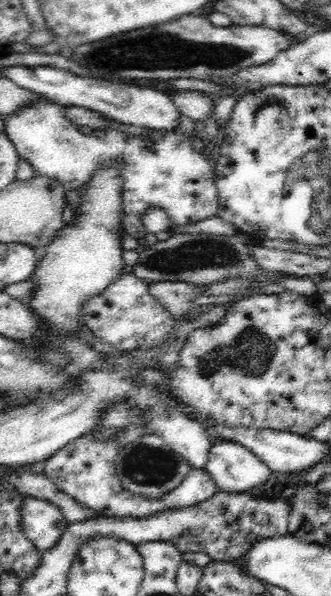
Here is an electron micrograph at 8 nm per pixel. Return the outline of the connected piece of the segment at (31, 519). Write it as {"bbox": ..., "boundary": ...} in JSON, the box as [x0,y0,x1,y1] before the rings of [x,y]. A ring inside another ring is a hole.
{"bbox":[17,495,69,552],"boundary":[[[32,495],[23,496],[17,516],[22,534],[40,552],[52,546],[69,523],[56,505]]]}

